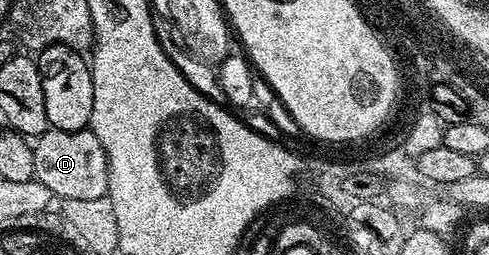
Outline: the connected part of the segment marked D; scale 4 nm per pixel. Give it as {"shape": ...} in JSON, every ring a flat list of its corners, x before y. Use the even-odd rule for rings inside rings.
{"shape":[[48,130,37,136,33,144,36,157,34,178,48,185,51,196,59,200,95,200,104,198,110,189,110,170,104,145,96,138,93,131,56,131]]}

